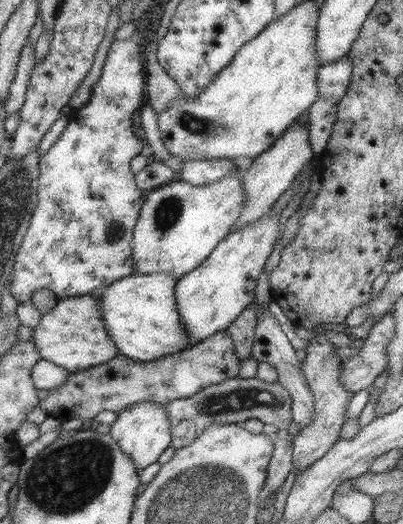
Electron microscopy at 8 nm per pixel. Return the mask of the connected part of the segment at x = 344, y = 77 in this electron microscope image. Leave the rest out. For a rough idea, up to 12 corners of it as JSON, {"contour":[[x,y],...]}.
{"contour":[[348,56],[319,66],[317,98],[339,100],[351,79]]}

